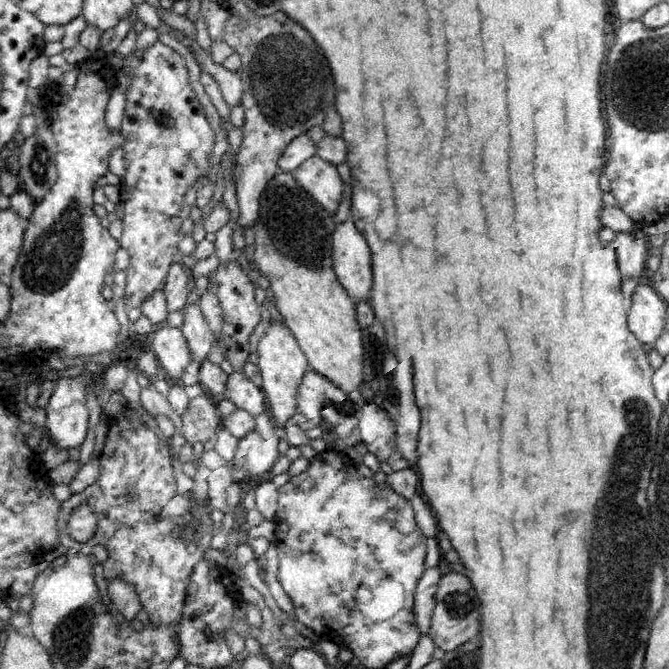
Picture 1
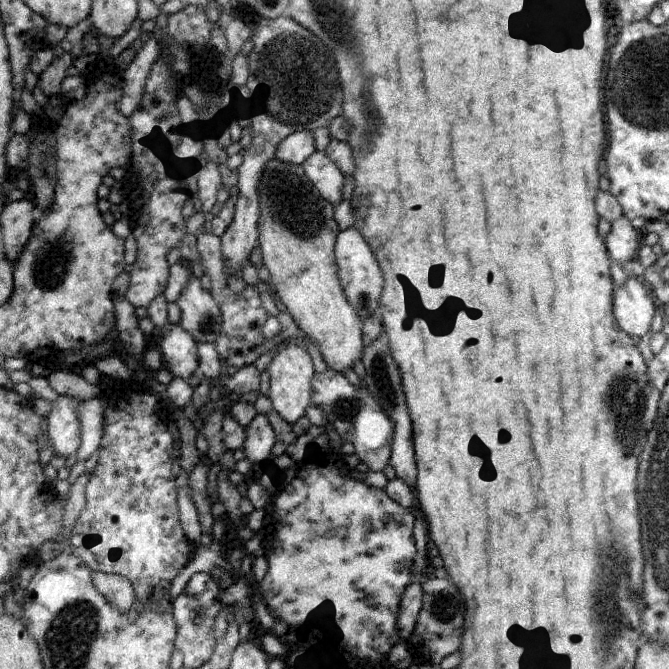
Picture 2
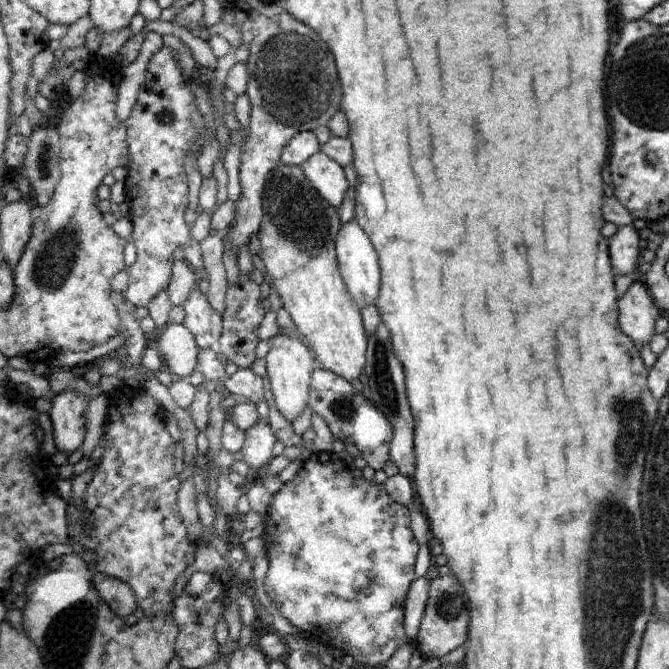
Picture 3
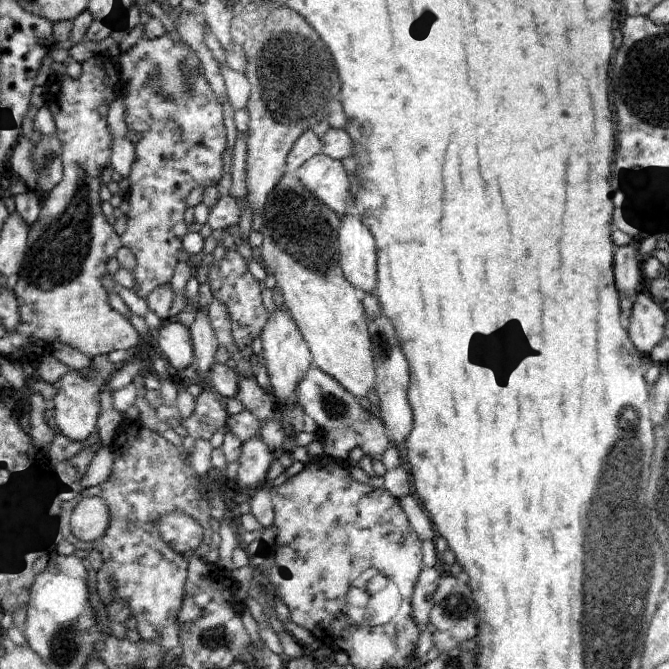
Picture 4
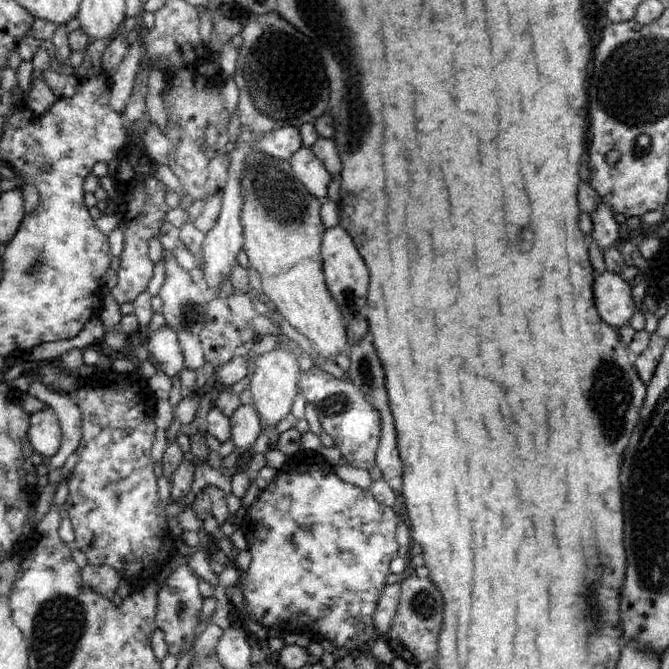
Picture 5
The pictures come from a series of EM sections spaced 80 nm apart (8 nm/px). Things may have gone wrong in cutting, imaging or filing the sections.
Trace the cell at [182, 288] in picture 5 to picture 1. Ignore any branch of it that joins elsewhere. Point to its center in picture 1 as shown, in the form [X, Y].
[199, 337]

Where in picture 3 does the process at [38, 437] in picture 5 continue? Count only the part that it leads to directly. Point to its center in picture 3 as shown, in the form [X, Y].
[68, 414]

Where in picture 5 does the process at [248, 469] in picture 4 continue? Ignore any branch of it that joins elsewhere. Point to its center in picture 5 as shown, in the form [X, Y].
[246, 425]

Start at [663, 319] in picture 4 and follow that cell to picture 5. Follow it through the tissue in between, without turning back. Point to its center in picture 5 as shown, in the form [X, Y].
[615, 298]

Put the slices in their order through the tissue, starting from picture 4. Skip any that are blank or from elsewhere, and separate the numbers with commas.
4, 1, 3, 2, 5

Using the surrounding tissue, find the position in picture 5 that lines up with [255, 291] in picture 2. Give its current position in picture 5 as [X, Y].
[241, 287]

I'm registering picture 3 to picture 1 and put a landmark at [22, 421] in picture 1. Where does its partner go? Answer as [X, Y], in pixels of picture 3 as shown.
[28, 418]

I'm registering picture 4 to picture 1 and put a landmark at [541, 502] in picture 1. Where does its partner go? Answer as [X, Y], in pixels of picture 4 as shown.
[535, 505]

